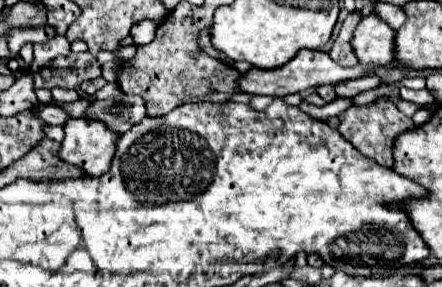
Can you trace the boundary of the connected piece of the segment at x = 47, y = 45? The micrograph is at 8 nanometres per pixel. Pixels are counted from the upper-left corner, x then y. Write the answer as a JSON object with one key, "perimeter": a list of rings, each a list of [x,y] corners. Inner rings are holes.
{"perimeter":[[[55,36],[43,44],[35,44],[35,54],[33,54],[33,62],[29,66],[31,72],[37,72],[39,68],[43,68],[49,60],[53,60],[59,54],[69,54],[69,42],[63,36]]]}

